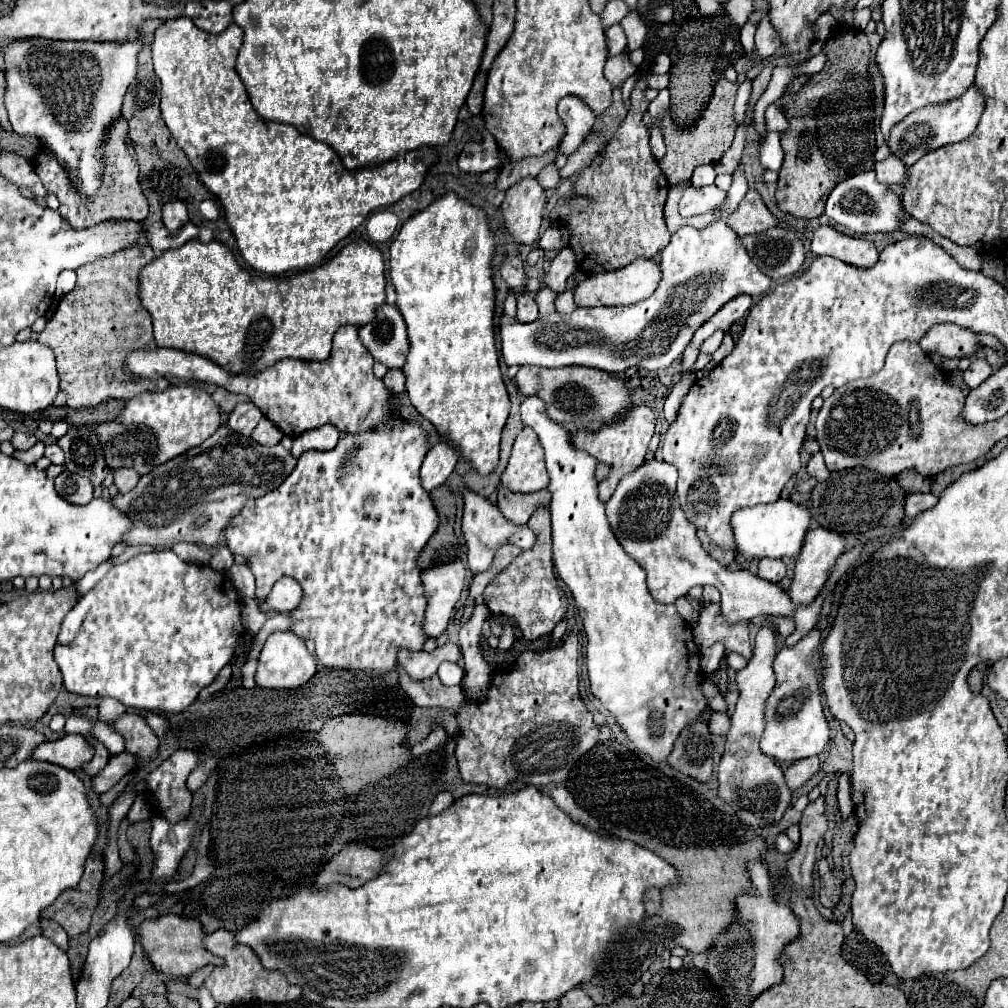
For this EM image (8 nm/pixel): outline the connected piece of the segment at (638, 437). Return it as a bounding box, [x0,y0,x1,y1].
[571,405,655,501]

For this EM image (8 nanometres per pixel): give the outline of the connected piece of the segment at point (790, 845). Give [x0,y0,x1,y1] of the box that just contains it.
[774,833,796,853]

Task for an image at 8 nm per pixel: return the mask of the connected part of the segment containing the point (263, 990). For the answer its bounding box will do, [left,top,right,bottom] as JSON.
[205,929,303,1007]

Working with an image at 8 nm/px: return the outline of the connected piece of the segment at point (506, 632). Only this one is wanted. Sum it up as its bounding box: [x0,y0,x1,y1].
[499,623,515,649]

